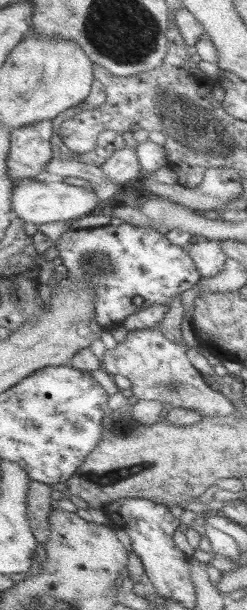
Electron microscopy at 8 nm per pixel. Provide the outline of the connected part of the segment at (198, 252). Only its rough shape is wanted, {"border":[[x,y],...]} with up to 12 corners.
{"border":[[194,239],[187,252],[202,275],[224,269],[218,241]]}

